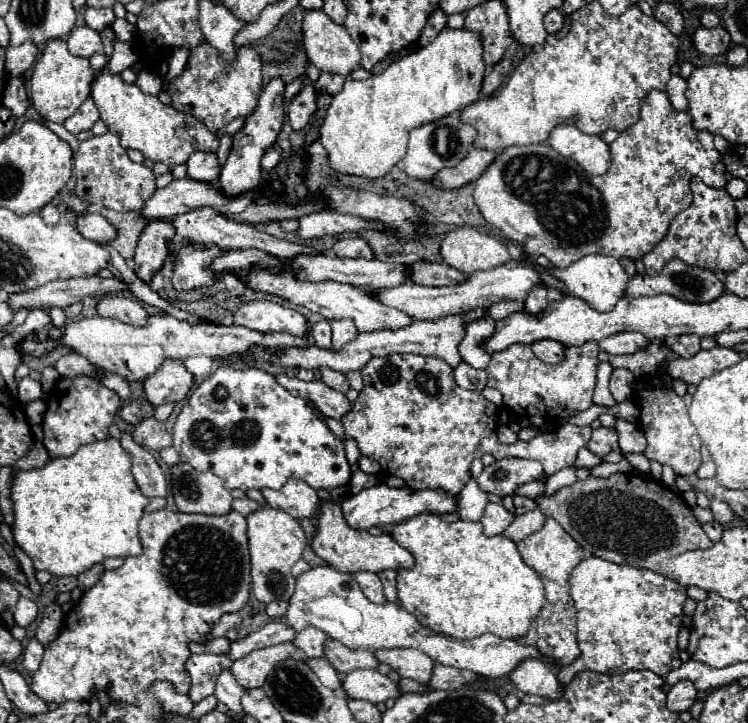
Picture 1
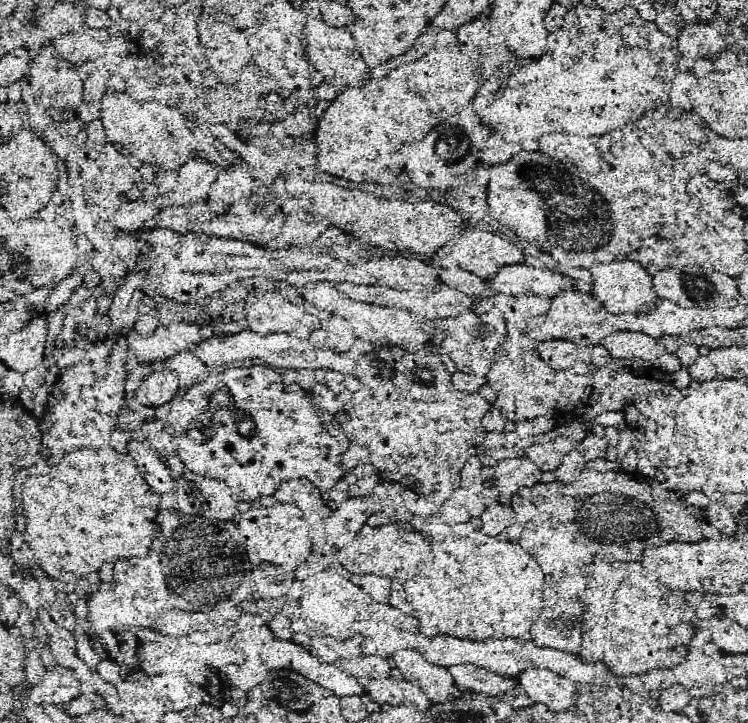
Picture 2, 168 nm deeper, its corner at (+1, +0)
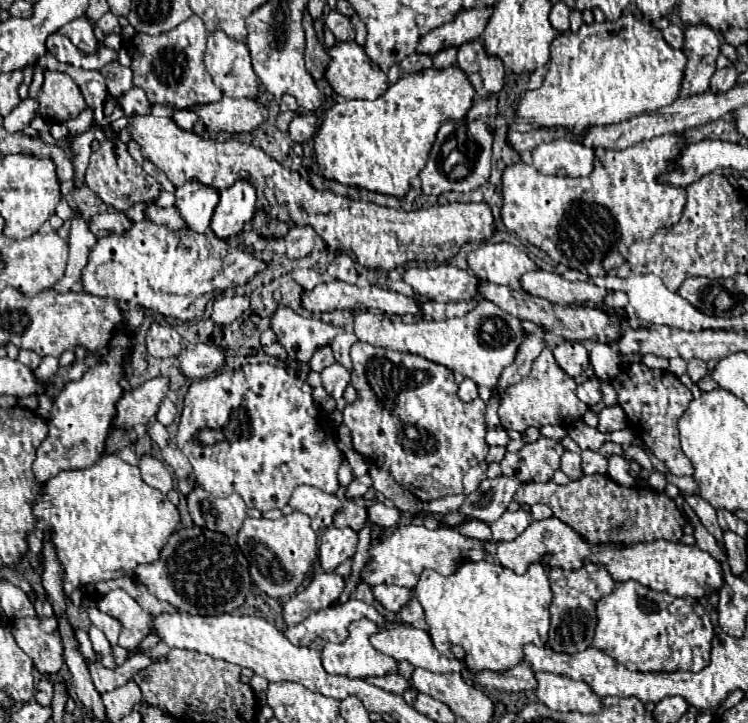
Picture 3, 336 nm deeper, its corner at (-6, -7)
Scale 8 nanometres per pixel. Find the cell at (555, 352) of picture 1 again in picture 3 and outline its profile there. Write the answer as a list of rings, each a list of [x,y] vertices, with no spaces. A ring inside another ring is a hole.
[[[563,341],[553,349],[559,367],[571,377],[579,377],[589,367],[589,353],[577,341]]]

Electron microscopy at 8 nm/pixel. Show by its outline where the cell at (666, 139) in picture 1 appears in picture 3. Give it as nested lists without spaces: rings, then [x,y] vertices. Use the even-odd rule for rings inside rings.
[[[661,135],[649,141],[641,141],[623,151],[619,149],[595,149],[593,173],[589,177],[561,177],[543,175],[531,165],[517,163],[503,171],[503,223],[509,231],[521,239],[543,249],[553,261],[587,273],[589,277],[605,277],[609,269],[619,267],[627,257],[627,247],[633,241],[651,239],[659,225],[671,227],[679,221],[685,207],[685,189],[659,183],[657,177],[671,169],[685,141],[679,135]]]

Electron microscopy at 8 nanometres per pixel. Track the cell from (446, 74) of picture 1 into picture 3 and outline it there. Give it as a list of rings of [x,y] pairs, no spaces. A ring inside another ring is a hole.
[[[453,65],[441,71],[427,69],[405,75],[373,101],[353,99],[333,105],[313,143],[319,175],[341,185],[405,197],[411,189],[411,179],[427,163],[441,123],[465,119],[473,97],[475,91],[467,75]]]

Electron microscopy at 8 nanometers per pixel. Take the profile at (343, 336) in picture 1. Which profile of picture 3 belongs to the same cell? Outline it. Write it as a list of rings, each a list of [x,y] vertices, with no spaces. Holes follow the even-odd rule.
[[[347,331],[347,333],[339,333],[339,335],[333,339],[333,343],[331,343],[331,349],[333,349],[333,357],[335,357],[335,361],[337,361],[339,365],[343,365],[345,369],[349,369],[349,371],[351,371],[349,349],[351,349],[351,345],[353,345],[355,341],[357,341],[355,333]]]

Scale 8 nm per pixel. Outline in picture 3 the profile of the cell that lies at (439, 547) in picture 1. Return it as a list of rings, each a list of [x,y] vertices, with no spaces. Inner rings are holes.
[[[461,561],[459,569],[451,577],[443,577],[435,571],[425,569],[415,587],[415,597],[425,609],[425,619],[429,625],[429,637],[437,651],[445,657],[453,657],[451,647],[459,645],[465,651],[465,667],[473,673],[497,671],[503,673],[523,661],[523,645],[535,643],[543,647],[549,639],[549,605],[553,599],[547,573],[543,565],[533,563],[525,575],[517,575],[511,569],[493,565],[487,561]]]

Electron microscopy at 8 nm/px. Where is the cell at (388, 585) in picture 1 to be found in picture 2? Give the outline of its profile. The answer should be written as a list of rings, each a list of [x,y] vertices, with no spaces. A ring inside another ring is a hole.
[[[392,580],[392,586],[390,586],[390,602],[388,604],[392,608],[396,608],[396,610],[402,610],[404,614],[410,614],[410,604],[404,598],[404,584],[402,582]]]

